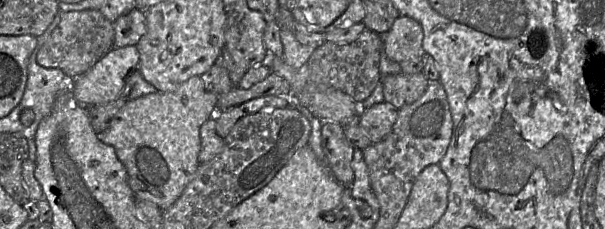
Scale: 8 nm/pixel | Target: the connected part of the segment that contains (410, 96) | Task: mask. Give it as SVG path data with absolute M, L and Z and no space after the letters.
M423 72L384 76L382 78L384 101L396 109L412 104L424 94L429 82Z

